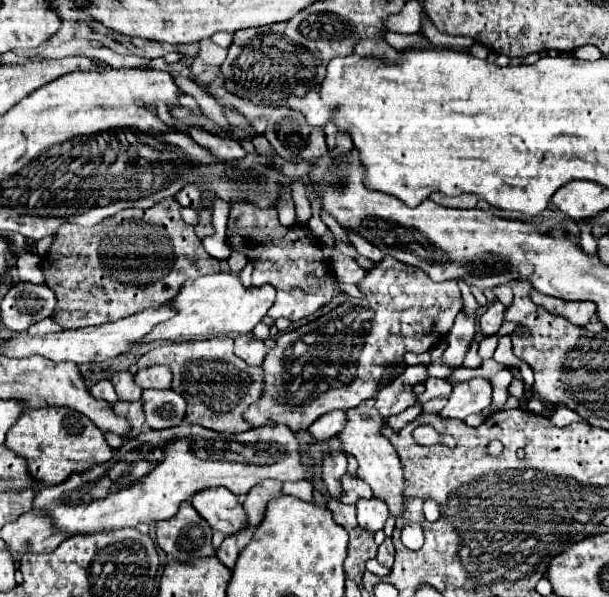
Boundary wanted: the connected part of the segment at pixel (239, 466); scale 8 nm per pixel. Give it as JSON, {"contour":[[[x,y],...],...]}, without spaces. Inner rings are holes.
{"contour":[[[182,423],[172,429],[164,431],[148,431],[140,433],[136,439],[126,441],[114,457],[106,465],[98,465],[96,469],[90,469],[86,473],[74,473],[68,481],[52,487],[40,489],[40,493],[34,499],[34,509],[46,511],[58,531],[66,533],[80,533],[80,535],[90,535],[90,533],[100,533],[108,529],[122,529],[122,527],[136,527],[138,523],[158,523],[162,519],[170,519],[176,515],[176,509],[180,507],[182,501],[190,501],[192,495],[210,489],[210,487],[226,487],[234,495],[246,495],[254,485],[258,485],[264,479],[278,479],[278,481],[314,481],[316,473],[314,467],[304,465],[300,461],[300,445],[296,441],[296,435],[286,427],[286,425],[274,425],[274,427],[260,427],[260,429],[250,429],[240,435],[216,435],[216,437],[204,437],[210,429],[204,429],[200,425],[188,425]],[[136,451],[138,457],[150,461],[152,469],[138,481],[138,483],[124,483],[128,481],[126,475],[122,475],[120,481],[114,481],[110,477],[110,471],[120,463],[128,463],[126,457]]]}

